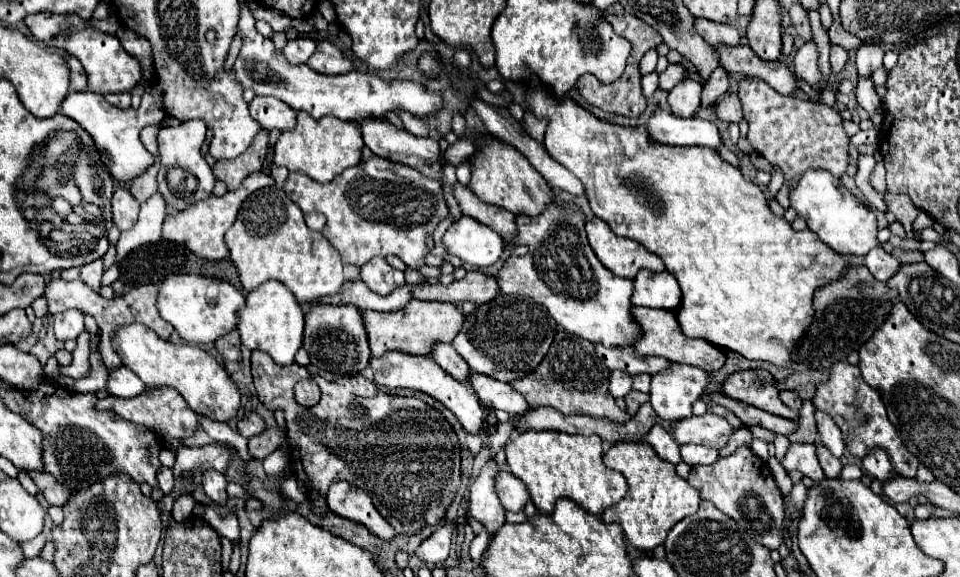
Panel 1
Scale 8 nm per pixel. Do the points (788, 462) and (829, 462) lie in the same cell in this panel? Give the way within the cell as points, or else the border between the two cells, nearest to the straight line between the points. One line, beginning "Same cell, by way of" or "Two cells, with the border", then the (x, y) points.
Two cells, with the border (817, 448), (816, 454), (819, 463), (823, 468), (826, 478)

